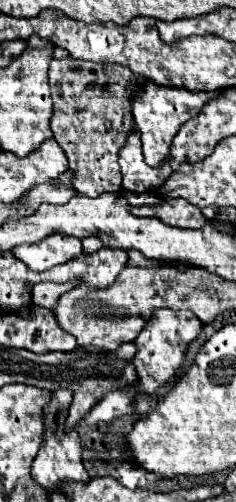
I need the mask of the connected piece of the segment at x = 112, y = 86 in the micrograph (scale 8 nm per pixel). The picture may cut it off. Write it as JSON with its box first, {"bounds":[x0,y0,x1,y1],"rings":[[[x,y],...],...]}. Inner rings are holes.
{"bounds":[50,59,144,197],"rings":[[[52,59],[50,89],[54,115],[50,127],[54,139],[68,157],[68,167],[76,173],[74,189],[86,197],[100,197],[110,191],[120,191],[122,173],[118,165],[118,149],[132,131],[130,93],[144,79],[120,65],[100,65],[80,59]]]}

